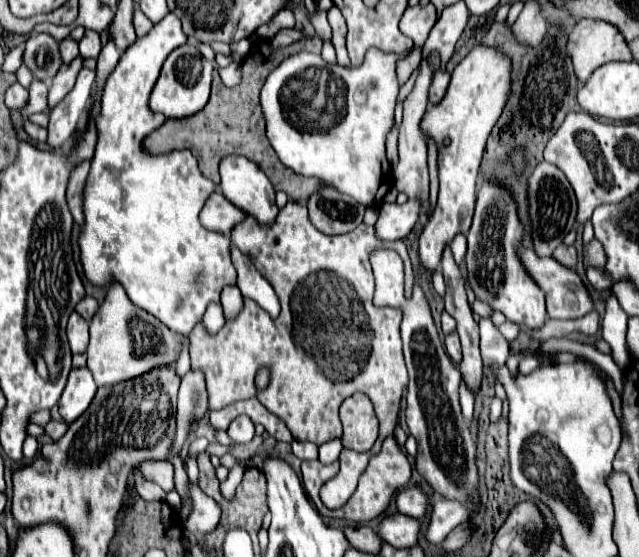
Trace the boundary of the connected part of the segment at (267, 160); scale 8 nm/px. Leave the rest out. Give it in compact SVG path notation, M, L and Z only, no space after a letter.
M261 38L255 40L255 44L247 56L247 62L241 66L241 72L243 72L241 84L237 88L223 86L221 78L215 70L211 100L207 102L207 106L201 112L197 112L195 116L181 118L181 120L167 120L165 122L165 138L169 138L169 142L161 142L161 146L165 146L165 152L179 150L179 148L191 150L195 154L195 158L199 160L201 172L207 178L211 178L215 184L219 184L217 168L219 168L221 158L227 154L241 154L241 156L253 160L267 174L267 178L271 180L275 190L283 190L291 200L307 202L311 198L311 194L321 190L325 184L319 178L299 176L281 164L281 160L277 158L275 150L269 146L269 140L265 136L265 122L263 122L263 114L259 108L259 88L261 88L263 80L267 78L267 74L281 62L281 58L287 58L291 52L299 52L299 50L311 50L311 52L321 54L321 48L323 48L321 38L301 40L291 46L283 46L283 48L271 48L271 40L261 40Z

